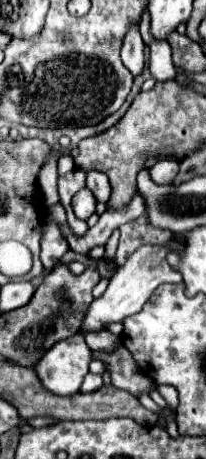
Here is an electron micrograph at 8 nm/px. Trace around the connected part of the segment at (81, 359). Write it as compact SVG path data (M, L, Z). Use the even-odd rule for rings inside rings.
M73 335L69 339L63 339L59 343L55 343L43 355L43 359L37 361L37 365L33 369L35 369L43 389L47 389L49 393L55 393L55 395L73 395L73 393L79 391L79 387L83 383L83 377L89 373L89 361L91 361L91 349L83 341L83 335Z

